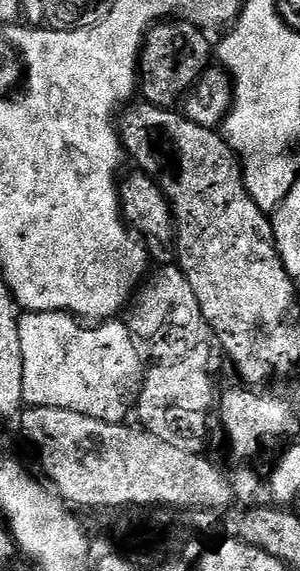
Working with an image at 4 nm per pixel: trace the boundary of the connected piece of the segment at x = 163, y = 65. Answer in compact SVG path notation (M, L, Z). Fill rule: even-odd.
M166 19L149 26L149 32L141 42L139 58L139 97L144 104L173 107L185 97L206 68L205 37L196 25L177 19Z

